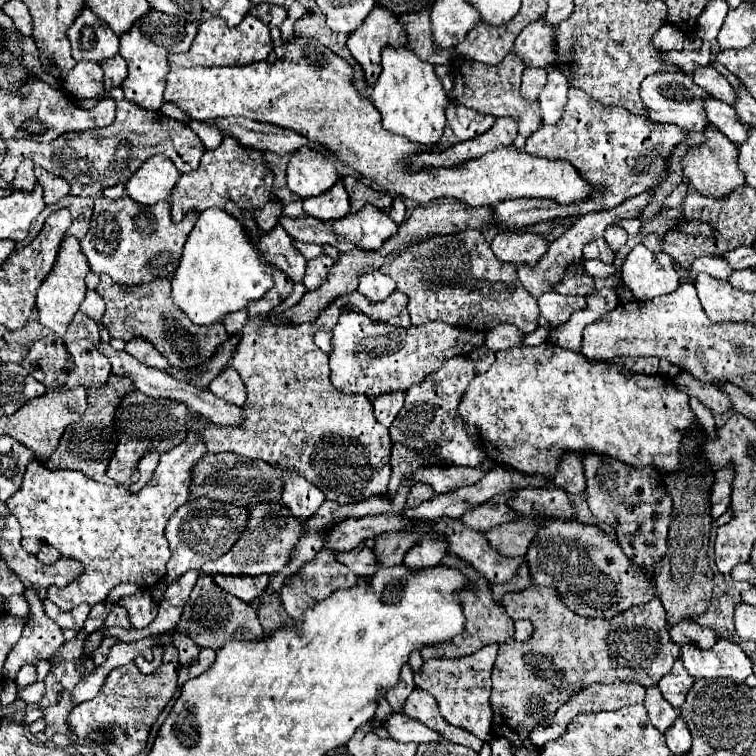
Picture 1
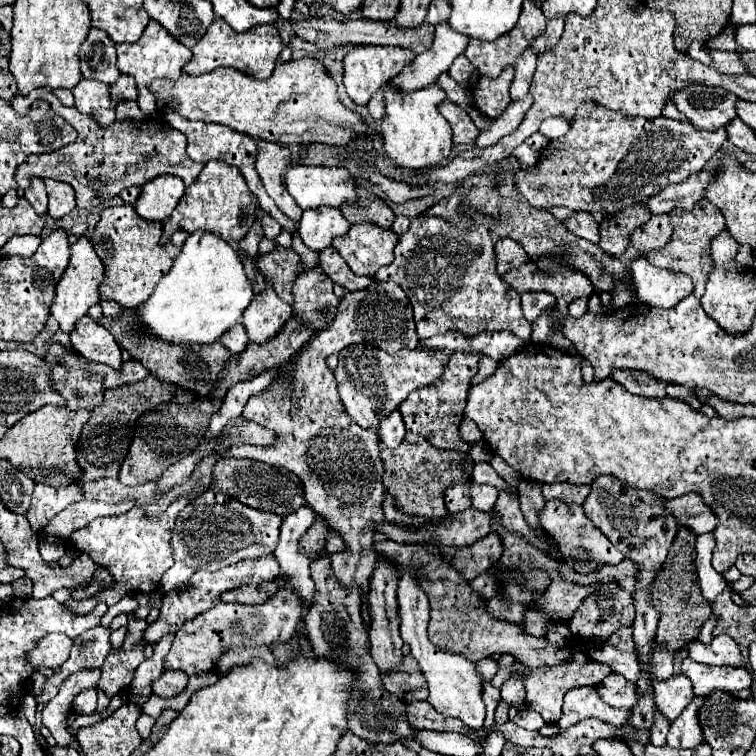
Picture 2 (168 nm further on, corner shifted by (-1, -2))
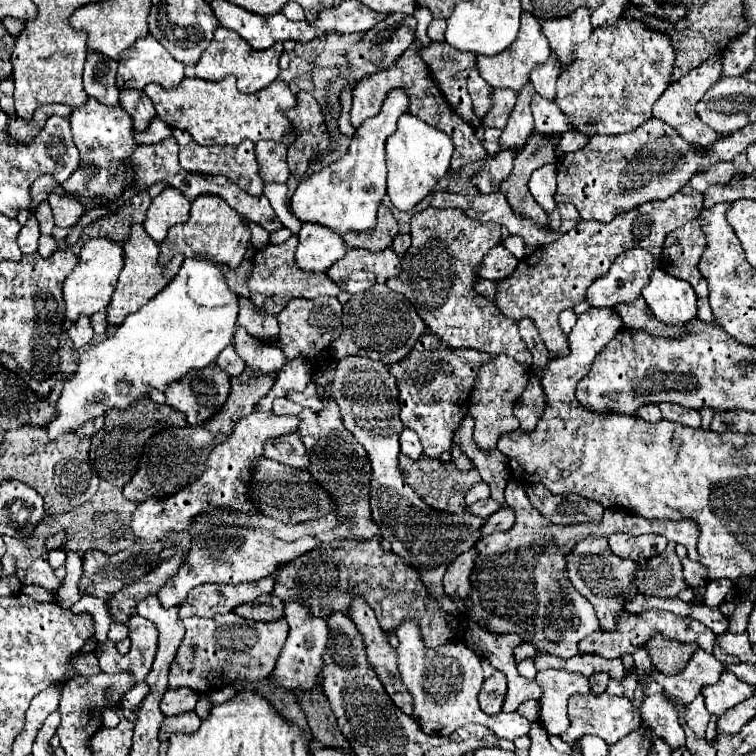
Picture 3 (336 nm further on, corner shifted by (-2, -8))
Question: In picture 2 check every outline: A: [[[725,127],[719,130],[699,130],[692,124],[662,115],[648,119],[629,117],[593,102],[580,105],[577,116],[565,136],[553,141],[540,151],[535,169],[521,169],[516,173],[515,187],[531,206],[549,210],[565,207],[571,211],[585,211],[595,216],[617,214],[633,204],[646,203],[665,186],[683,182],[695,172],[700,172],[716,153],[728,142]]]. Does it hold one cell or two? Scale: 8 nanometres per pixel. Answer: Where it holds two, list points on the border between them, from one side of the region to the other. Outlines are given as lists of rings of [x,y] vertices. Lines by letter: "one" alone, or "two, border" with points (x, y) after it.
A: one

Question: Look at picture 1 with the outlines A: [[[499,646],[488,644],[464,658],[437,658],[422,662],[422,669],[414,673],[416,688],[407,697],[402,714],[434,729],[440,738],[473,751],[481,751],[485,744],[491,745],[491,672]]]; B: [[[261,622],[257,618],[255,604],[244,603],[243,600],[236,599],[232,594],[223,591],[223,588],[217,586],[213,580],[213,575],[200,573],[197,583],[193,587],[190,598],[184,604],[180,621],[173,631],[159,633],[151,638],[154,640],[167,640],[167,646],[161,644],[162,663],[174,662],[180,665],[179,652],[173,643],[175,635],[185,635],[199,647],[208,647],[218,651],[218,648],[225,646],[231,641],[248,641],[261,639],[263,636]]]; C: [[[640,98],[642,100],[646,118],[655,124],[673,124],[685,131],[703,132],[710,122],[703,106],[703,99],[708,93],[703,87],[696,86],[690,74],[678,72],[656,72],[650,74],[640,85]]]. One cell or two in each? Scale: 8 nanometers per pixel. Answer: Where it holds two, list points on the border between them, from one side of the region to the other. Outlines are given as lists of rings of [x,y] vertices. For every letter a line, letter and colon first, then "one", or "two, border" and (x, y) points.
A: two, border (416, 688), (422, 688), (434, 698), (440, 714), (447, 721), (482, 739), (490, 738)
B: one
C: one

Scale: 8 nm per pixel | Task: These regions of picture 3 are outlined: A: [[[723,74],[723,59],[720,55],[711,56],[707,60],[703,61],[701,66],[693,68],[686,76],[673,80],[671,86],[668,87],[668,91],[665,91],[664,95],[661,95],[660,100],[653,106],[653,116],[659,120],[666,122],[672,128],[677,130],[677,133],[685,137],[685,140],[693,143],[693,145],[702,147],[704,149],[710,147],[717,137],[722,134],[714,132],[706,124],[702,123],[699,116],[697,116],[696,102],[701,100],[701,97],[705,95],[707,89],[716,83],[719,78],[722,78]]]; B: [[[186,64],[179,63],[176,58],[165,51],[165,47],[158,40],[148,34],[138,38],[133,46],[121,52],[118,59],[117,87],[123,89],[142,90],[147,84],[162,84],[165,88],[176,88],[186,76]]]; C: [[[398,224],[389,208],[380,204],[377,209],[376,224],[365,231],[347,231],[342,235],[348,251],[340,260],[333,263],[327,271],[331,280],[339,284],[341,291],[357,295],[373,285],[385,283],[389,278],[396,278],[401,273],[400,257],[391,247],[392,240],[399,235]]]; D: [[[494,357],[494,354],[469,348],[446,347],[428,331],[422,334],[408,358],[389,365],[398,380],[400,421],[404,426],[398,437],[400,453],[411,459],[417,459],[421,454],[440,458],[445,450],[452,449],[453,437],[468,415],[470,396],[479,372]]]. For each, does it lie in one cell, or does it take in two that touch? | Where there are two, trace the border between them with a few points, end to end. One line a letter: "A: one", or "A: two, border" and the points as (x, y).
A: one
B: one
C: two, border (390, 246), (382, 247), (375, 251), (364, 247), (348, 247)
D: two, border (404, 427), (409, 427), (416, 434), (423, 453)

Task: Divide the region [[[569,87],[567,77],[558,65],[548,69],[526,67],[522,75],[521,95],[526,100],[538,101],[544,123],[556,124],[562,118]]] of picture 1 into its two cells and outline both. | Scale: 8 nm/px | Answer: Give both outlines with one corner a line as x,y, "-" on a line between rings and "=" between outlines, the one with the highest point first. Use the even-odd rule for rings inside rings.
558,65
546,69
547,82
538,96
542,121
556,124
562,118
569,90
567,77
560,71
=
526,67
522,75
521,95
526,100
538,101
538,96
546,82
546,69

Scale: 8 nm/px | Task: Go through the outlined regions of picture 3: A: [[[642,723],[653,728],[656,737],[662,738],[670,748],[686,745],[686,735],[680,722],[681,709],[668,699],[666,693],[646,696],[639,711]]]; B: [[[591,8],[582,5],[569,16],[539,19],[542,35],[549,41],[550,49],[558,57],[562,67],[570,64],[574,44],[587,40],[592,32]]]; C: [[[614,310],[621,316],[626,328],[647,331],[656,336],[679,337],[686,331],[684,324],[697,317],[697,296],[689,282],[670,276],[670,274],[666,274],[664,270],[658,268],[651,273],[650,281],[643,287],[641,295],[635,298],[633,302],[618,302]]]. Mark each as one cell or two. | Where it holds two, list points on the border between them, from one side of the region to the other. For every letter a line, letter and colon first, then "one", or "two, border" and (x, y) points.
A: one
B: one
C: two, border (639, 295), (644, 299), (649, 310), (659, 319), (670, 325), (683, 327)

